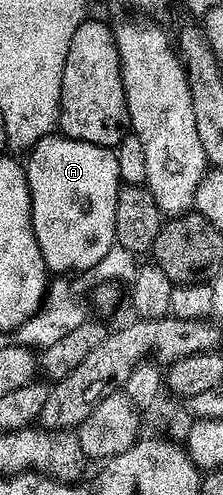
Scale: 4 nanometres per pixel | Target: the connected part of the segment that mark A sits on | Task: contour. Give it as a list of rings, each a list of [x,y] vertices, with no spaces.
[[[51,134],[40,138],[40,142],[36,142],[34,147],[29,149],[28,156],[30,161],[27,159],[24,167],[26,181],[30,187],[32,226],[47,269],[54,274],[89,273],[100,262],[100,258],[104,258],[104,254],[108,254],[108,250],[116,244],[116,198],[120,181],[113,151],[73,140],[71,136]]]

